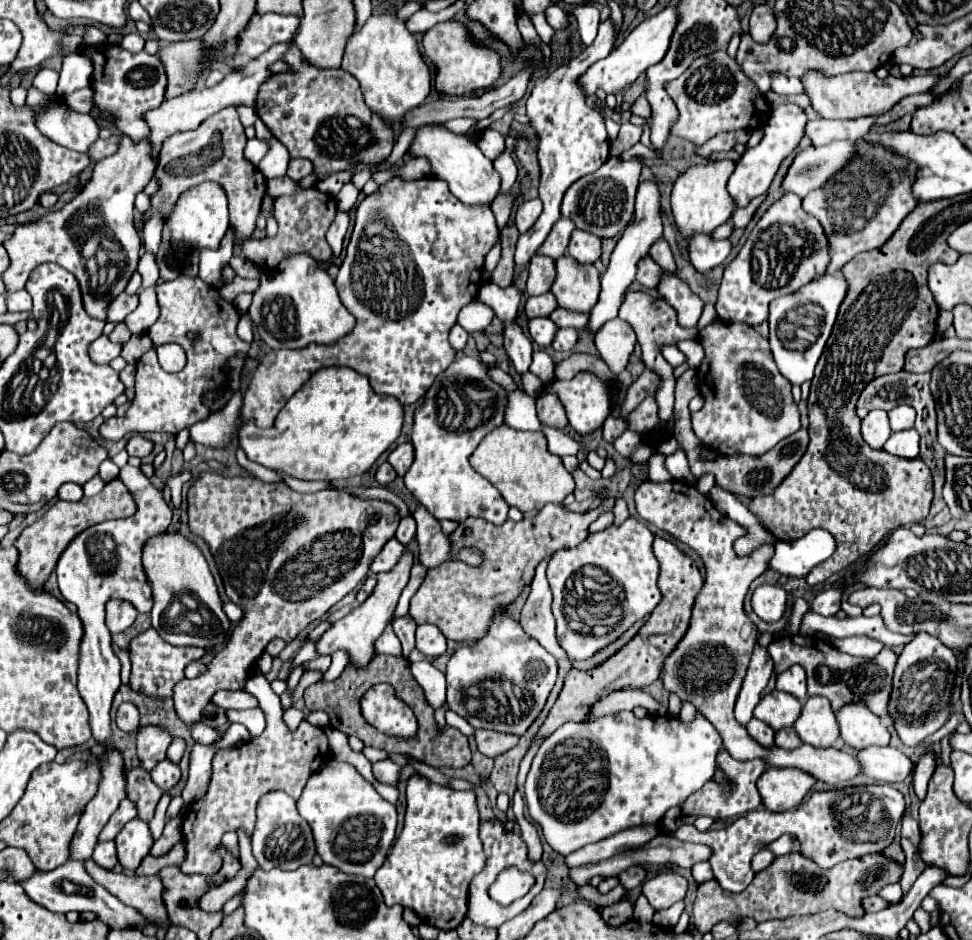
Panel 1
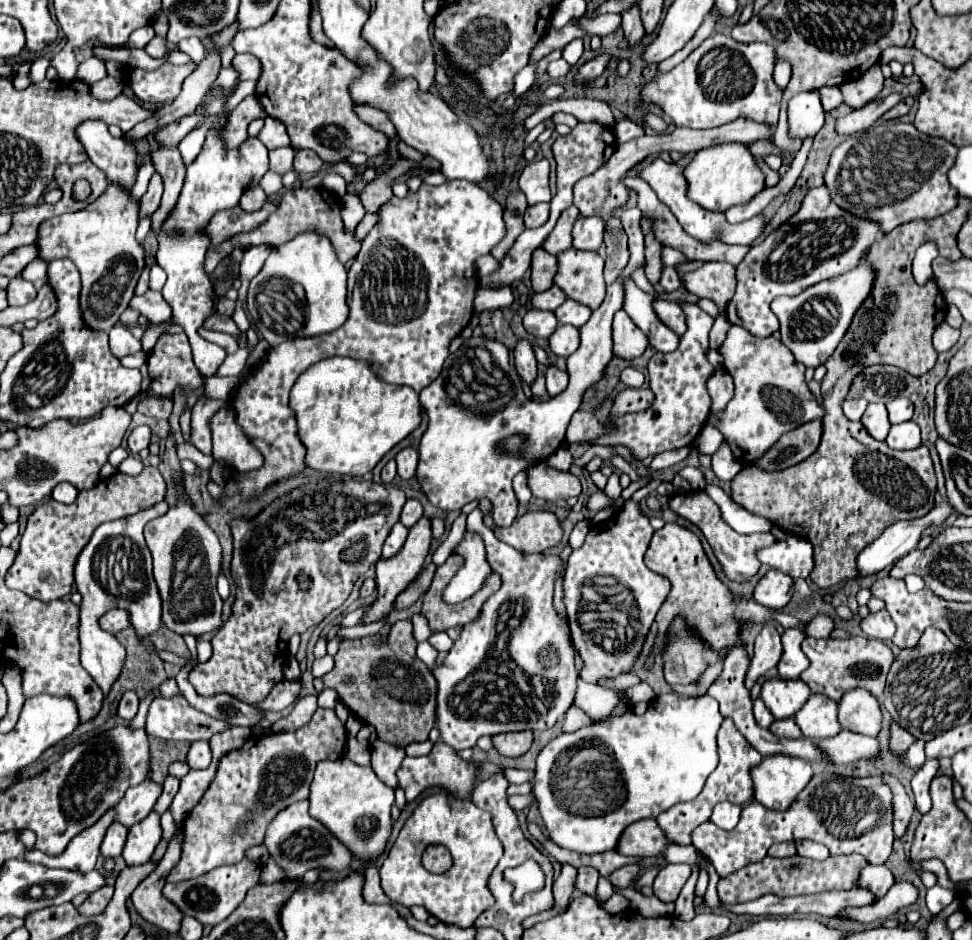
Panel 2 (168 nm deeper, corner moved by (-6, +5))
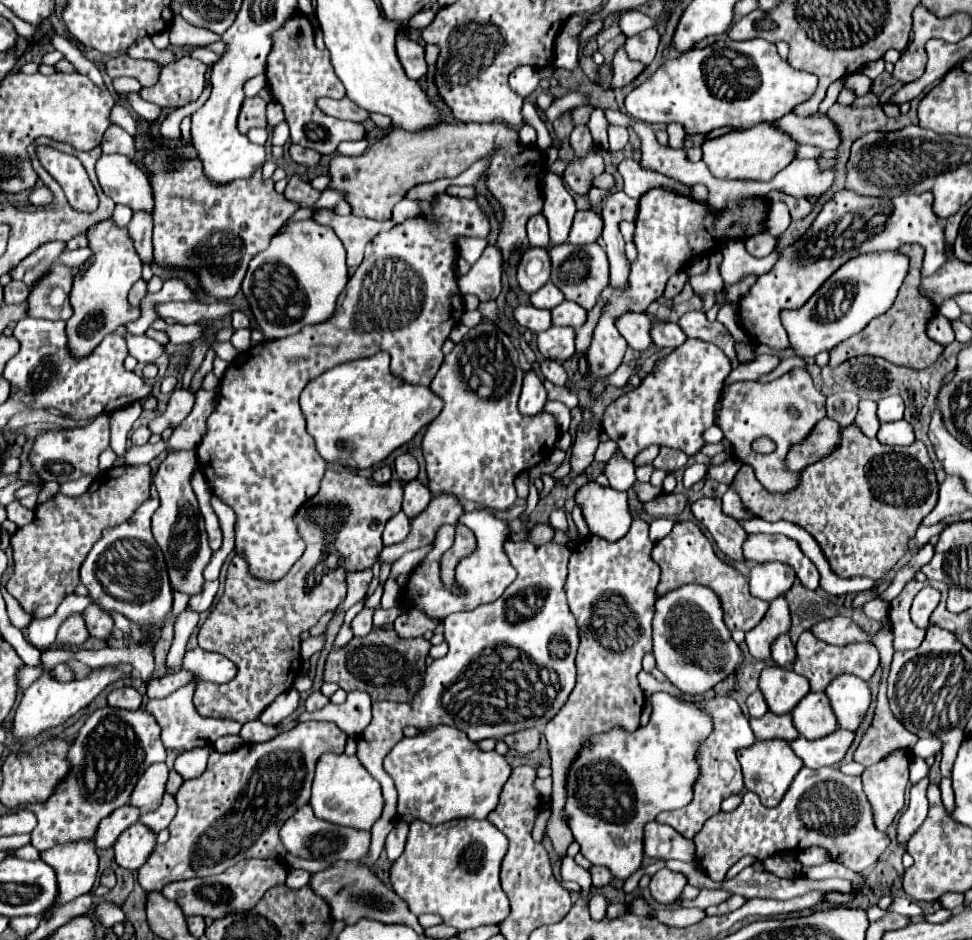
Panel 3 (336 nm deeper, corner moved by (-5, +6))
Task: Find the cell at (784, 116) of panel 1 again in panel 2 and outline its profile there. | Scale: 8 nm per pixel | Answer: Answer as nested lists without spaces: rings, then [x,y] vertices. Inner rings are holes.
[[[818,91],[796,93],[788,101],[788,131],[790,137],[806,141],[812,139],[824,125],[824,109]]]

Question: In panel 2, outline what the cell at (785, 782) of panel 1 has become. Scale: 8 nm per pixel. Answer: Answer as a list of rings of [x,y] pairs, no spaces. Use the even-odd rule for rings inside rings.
[[[788,755],[764,757],[762,763],[752,769],[754,799],[768,809],[786,811],[812,775],[814,769],[808,761]]]

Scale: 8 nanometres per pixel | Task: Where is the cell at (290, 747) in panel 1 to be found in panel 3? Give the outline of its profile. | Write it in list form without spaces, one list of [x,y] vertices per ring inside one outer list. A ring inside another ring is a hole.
[[[301,722],[293,730],[281,732],[269,742],[261,744],[243,744],[235,752],[221,754],[217,750],[209,752],[207,770],[195,778],[183,782],[175,800],[179,806],[177,816],[173,818],[169,832],[171,838],[163,846],[155,846],[149,860],[139,868],[139,884],[141,888],[151,892],[161,892],[165,884],[177,880],[189,880],[199,876],[213,876],[245,858],[285,858],[287,850],[279,838],[279,830],[283,822],[295,814],[295,810],[309,804],[311,782],[315,774],[315,764],[325,752],[341,752],[345,750],[347,734],[333,722]]]

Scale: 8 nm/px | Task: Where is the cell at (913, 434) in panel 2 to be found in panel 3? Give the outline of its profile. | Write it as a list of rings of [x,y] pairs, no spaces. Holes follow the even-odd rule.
[[[897,420],[897,422],[881,424],[877,432],[877,440],[887,446],[909,446],[911,442],[915,442],[915,434],[907,420]]]

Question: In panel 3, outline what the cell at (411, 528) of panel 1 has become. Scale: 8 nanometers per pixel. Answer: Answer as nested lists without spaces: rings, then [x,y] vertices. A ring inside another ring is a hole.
[[[411,480],[405,484],[405,500],[403,500],[403,512],[409,518],[415,518],[423,508],[431,502],[431,490],[429,486],[421,484],[419,480]]]

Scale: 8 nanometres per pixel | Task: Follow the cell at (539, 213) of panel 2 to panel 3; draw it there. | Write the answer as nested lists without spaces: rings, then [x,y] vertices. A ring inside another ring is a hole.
[[[537,214],[527,222],[527,236],[529,236],[531,246],[549,248],[551,240],[549,240],[549,230],[547,230],[547,220],[543,214]]]

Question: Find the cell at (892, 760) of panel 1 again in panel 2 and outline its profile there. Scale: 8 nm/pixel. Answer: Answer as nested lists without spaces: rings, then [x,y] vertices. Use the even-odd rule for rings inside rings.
[[[840,731],[836,737],[818,743],[826,759],[834,765],[854,763],[854,761],[876,761],[880,755],[880,741],[852,731]]]

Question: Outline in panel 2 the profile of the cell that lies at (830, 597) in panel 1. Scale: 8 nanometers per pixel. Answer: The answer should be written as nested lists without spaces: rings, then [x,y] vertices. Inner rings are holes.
[[[940,503],[928,515],[912,521],[896,521],[892,523],[876,541],[872,541],[860,555],[858,555],[858,577],[874,575],[888,565],[896,563],[900,557],[910,553],[918,541],[922,531],[928,525],[936,525],[944,521],[952,511],[950,503]]]

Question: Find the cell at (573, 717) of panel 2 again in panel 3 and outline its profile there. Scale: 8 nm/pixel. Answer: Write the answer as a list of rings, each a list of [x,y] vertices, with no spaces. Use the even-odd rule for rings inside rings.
[[[633,518],[631,530],[617,542],[607,542],[599,536],[587,536],[573,550],[569,562],[569,578],[565,584],[569,608],[577,618],[581,630],[581,646],[577,652],[577,686],[571,692],[571,698],[565,702],[563,710],[551,722],[547,722],[543,734],[549,744],[551,768],[553,768],[553,796],[551,796],[551,818],[559,816],[559,810],[567,802],[567,770],[575,756],[581,754],[581,748],[597,734],[609,732],[613,728],[623,728],[635,732],[639,728],[639,716],[645,706],[645,694],[639,688],[637,674],[641,672],[641,660],[645,652],[651,652],[651,620],[655,614],[655,588],[659,584],[659,566],[651,558],[653,542],[649,540],[649,524]],[[617,596],[619,608],[613,608],[609,616],[597,616],[595,608],[599,602]]]

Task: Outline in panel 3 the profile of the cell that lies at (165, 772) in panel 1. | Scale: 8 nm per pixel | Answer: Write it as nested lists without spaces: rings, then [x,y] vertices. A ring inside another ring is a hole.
[[[165,794],[161,806],[159,806],[155,812],[143,814],[143,816],[141,816],[141,822],[147,824],[151,830],[161,832],[161,830],[165,830],[165,828],[171,824],[171,820],[175,818],[175,814],[177,814],[175,798],[173,798],[171,794]]]

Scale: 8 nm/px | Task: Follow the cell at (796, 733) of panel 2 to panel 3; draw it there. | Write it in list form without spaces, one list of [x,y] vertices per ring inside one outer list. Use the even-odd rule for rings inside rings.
[[[767,712],[763,718],[751,718],[751,730],[757,740],[769,740],[769,738],[783,738],[787,742],[793,742],[799,732],[795,730],[791,722],[791,714],[777,716],[773,712]]]

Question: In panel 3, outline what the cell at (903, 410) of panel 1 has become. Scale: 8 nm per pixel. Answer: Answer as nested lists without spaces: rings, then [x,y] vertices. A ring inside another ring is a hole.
[[[887,396],[887,398],[881,398],[877,402],[877,418],[879,418],[879,422],[901,420],[903,410],[905,410],[905,404],[903,404],[903,398],[899,398],[899,396]]]

